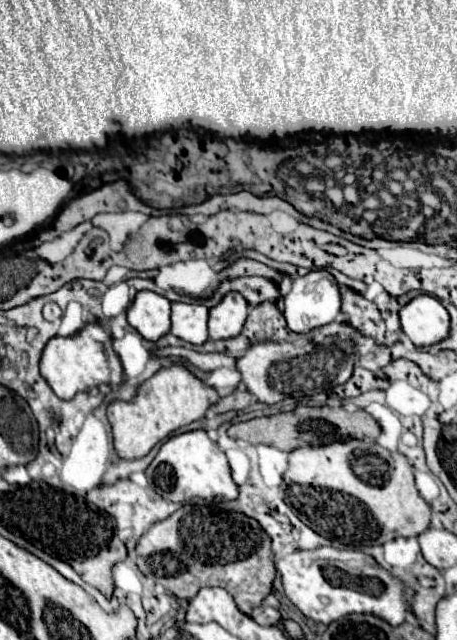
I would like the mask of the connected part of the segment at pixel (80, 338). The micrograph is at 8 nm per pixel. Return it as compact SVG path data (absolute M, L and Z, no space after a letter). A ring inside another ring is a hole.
M89 323L71 337L53 337L43 349L41 375L59 399L73 399L77 393L99 385L117 387L123 381L123 367L111 343L111 335L99 323Z

